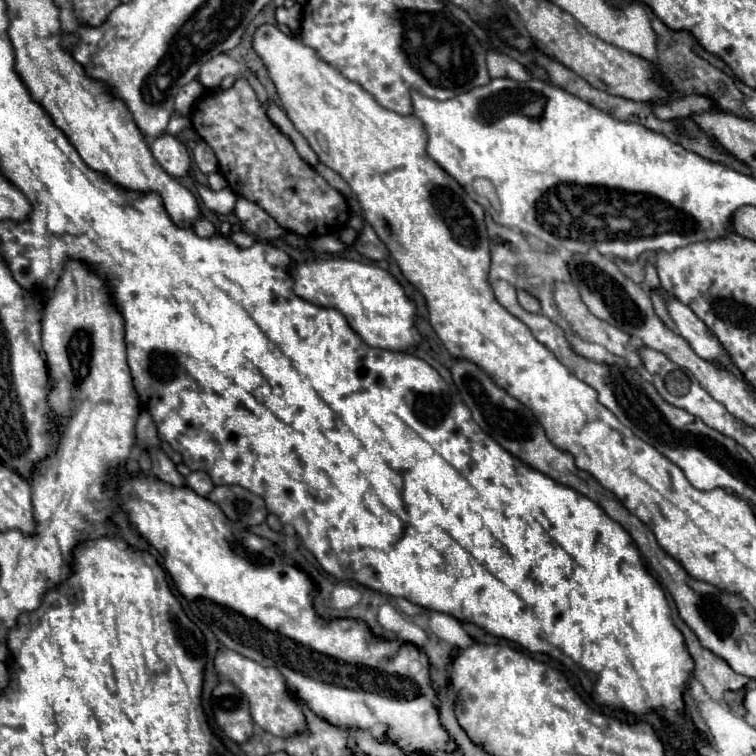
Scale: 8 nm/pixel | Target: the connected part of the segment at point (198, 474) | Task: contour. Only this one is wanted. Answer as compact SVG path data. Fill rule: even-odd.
M202 470L192 472L192 474L186 478L186 484L188 484L196 494L200 494L200 496L208 496L210 490L214 488L210 476L208 476L206 472L202 472Z

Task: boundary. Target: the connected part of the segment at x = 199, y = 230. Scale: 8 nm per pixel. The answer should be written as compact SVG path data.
M200 218L198 224L194 224L194 232L196 232L200 238L212 238L212 236L216 236L216 228L214 228L206 218Z

